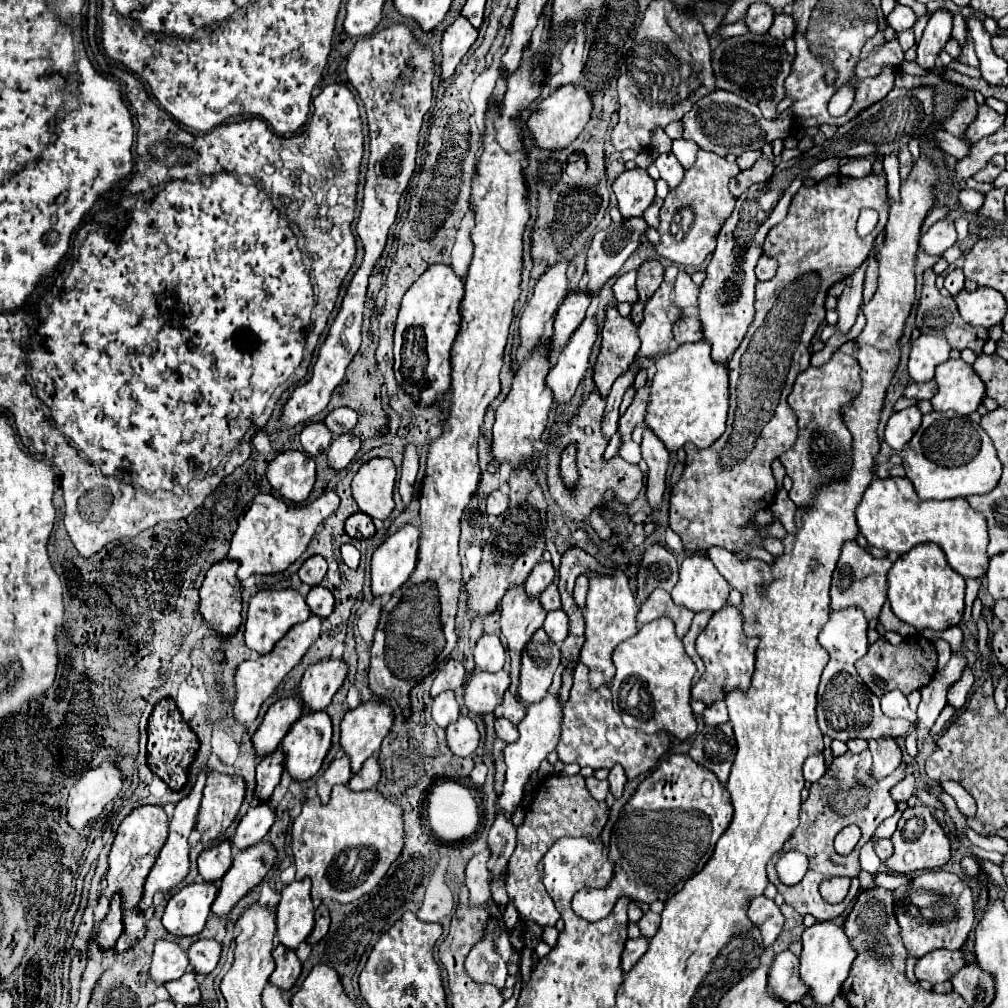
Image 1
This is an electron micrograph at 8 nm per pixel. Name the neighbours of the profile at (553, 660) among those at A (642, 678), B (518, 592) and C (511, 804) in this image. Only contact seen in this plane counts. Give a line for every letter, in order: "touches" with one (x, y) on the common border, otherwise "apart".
A: apart
B: touches (520, 660)
C: touches (538, 701)

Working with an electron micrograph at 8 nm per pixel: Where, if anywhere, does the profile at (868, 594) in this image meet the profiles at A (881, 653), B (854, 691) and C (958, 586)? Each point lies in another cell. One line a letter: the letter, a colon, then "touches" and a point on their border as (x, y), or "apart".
A: apart
B: touches (852, 607)
C: touches (887, 582)

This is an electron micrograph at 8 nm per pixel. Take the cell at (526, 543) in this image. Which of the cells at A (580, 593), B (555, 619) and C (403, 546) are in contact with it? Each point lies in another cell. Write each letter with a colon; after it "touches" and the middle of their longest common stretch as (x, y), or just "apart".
A: apart
B: apart
C: apart

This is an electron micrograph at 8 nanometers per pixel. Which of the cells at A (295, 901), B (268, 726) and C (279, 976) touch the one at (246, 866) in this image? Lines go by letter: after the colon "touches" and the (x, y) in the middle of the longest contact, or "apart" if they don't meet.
A: apart
B: apart
C: apart

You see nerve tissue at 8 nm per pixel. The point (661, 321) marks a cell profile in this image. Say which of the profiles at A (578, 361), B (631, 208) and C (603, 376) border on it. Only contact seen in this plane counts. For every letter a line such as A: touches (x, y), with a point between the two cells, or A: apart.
A: apart
B: apart
C: touches (640, 341)

